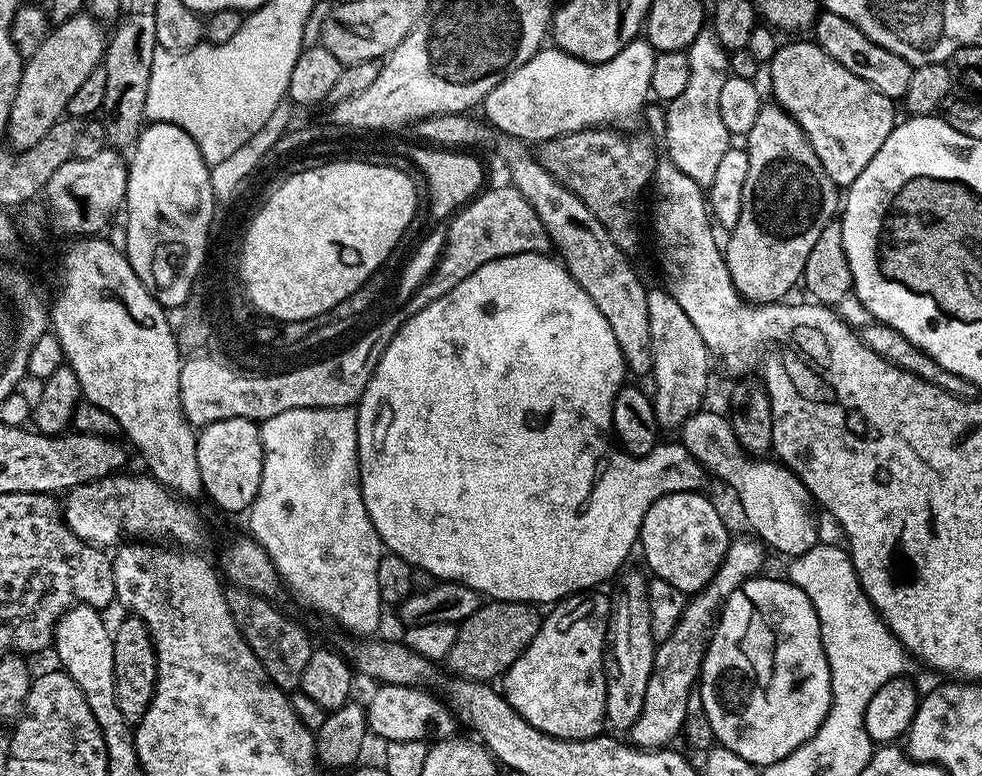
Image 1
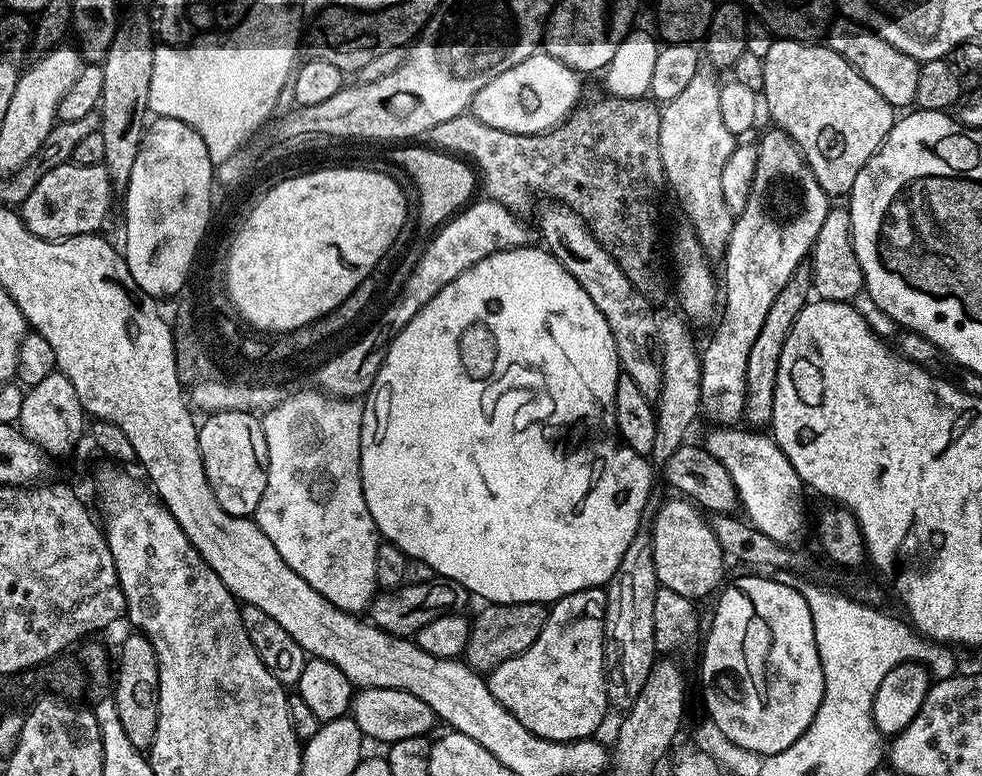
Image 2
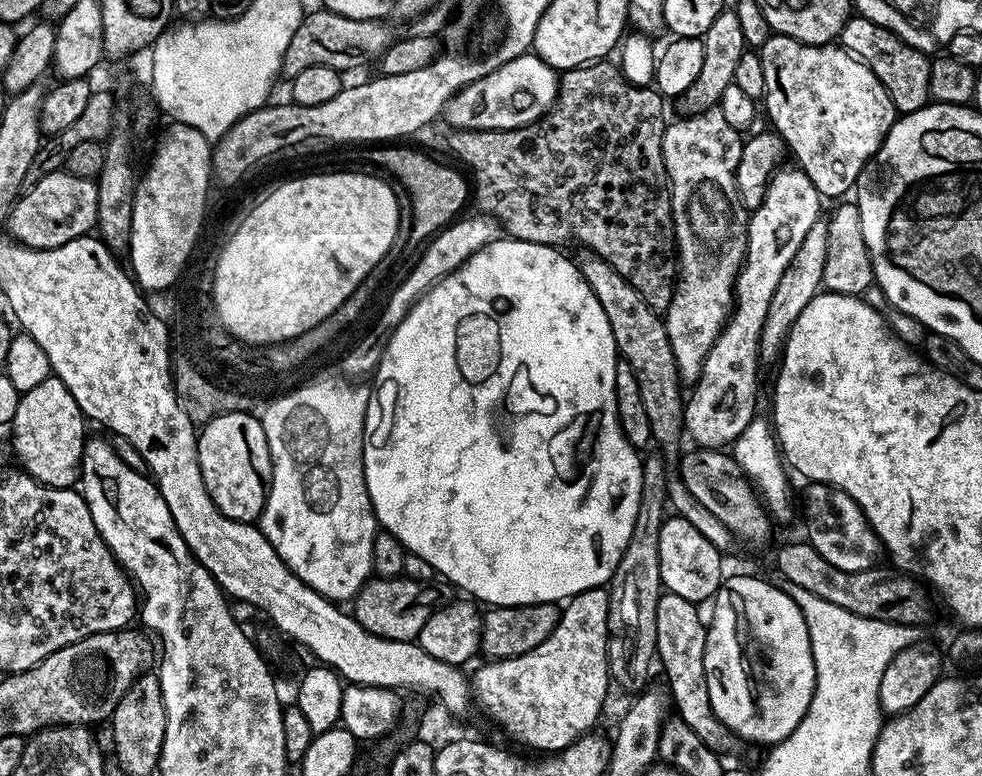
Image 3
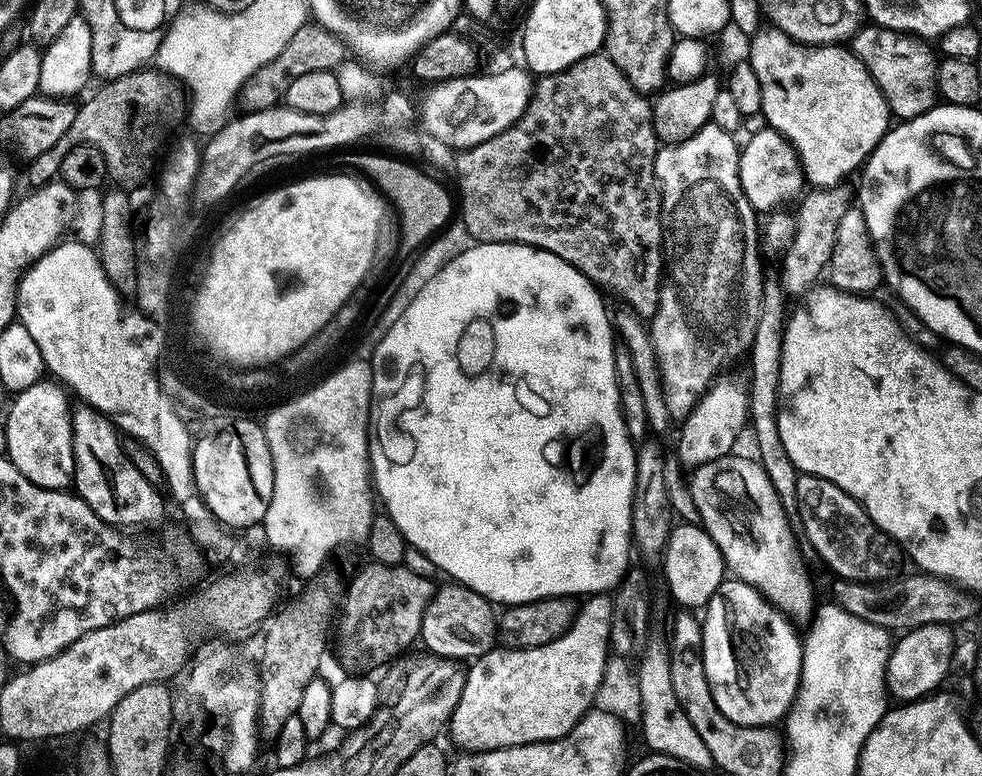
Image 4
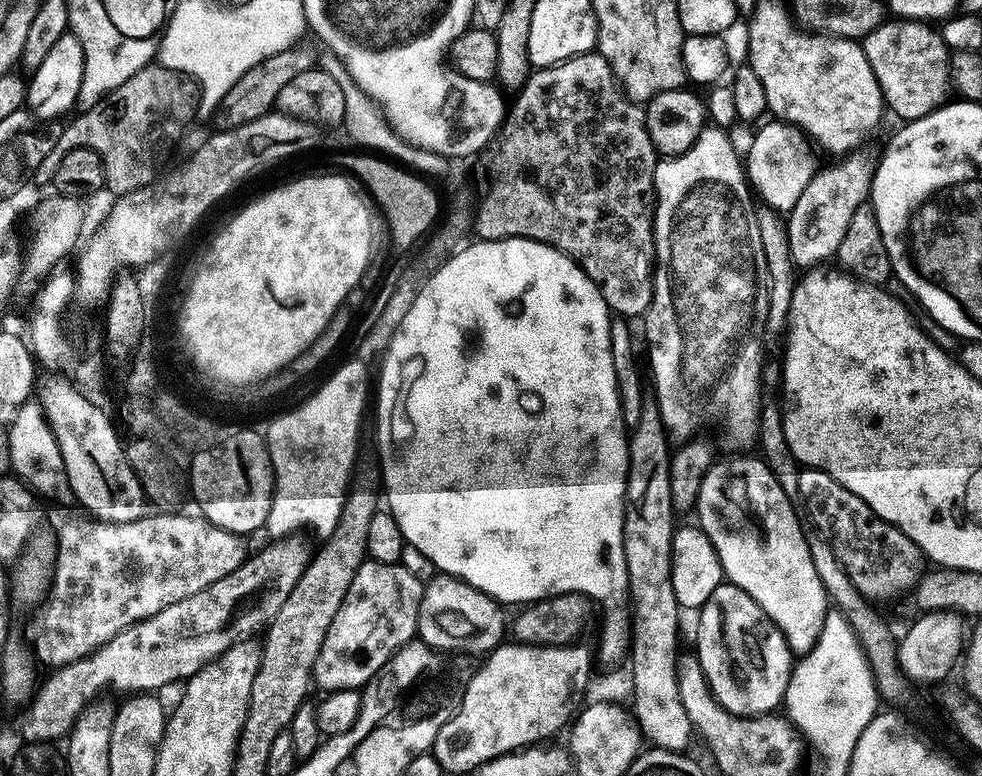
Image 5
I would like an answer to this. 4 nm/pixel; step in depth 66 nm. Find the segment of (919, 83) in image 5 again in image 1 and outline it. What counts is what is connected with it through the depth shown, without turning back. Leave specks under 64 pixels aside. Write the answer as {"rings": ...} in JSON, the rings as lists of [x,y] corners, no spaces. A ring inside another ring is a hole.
{"rings":[[[821,11],[816,17],[815,32],[814,43],[826,54],[830,54],[830,58],[834,58],[834,62],[846,66],[846,70],[850,70],[850,74],[862,74],[862,78],[866,78],[866,82],[870,82],[870,86],[882,90],[882,94],[886,94],[886,98],[890,101],[907,101],[918,67],[910,58],[898,54],[898,50],[894,50],[878,38],[874,38],[874,34],[870,34],[870,30],[862,30],[862,26],[842,18],[842,14]]]}

